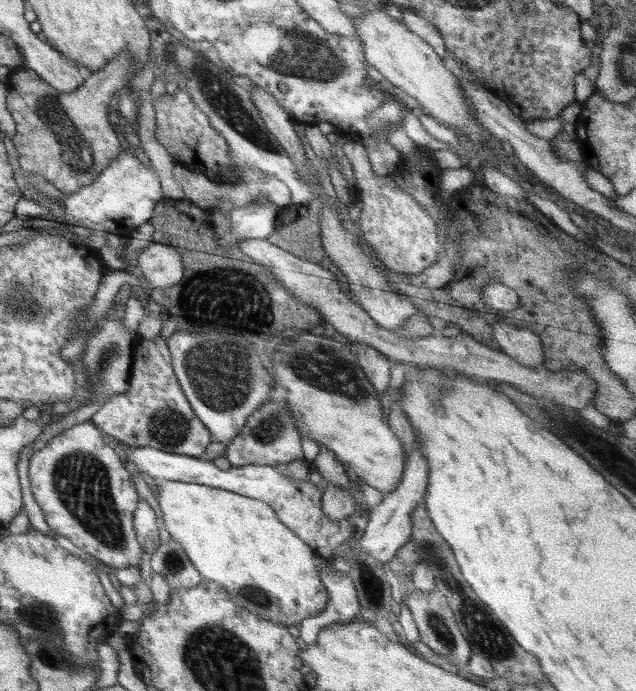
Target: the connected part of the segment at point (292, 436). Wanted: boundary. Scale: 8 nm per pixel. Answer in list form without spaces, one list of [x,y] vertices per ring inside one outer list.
[[[269,399],[252,413],[245,422],[240,434],[228,442],[225,450],[226,459],[232,466],[277,465],[298,461],[302,458],[302,436],[296,429],[296,422],[291,416],[287,402]]]

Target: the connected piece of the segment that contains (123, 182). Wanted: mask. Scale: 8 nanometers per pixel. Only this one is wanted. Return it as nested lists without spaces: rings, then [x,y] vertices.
[[[121,147],[119,155],[92,184],[65,197],[64,214],[53,219],[62,223],[56,228],[58,232],[67,232],[69,228],[66,225],[83,225],[86,220],[90,220],[94,224],[102,224],[104,231],[121,236],[131,235],[135,228],[142,226],[151,217],[154,205],[162,198],[160,177],[154,168],[147,168],[132,155],[132,151]]]

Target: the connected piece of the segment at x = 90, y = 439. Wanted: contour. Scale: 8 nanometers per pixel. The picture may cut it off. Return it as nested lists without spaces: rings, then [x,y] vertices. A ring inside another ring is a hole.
[[[85,421],[84,424],[76,424],[76,426],[68,428],[68,430],[64,430],[62,433],[52,438],[50,442],[46,444],[45,448],[34,452],[29,459],[28,470],[32,494],[34,496],[34,500],[42,509],[45,520],[48,523],[49,528],[51,528],[51,532],[55,532],[56,535],[68,538],[72,544],[75,544],[84,552],[91,554],[94,558],[97,558],[99,562],[103,562],[104,564],[114,567],[115,569],[128,568],[128,566],[131,565],[139,565],[139,567],[141,567],[146,565],[147,556],[137,541],[133,523],[134,513],[136,513],[136,505],[138,505],[139,494],[136,492],[136,487],[132,481],[130,467],[128,464],[124,464],[124,462],[122,462],[120,457],[118,457],[115,453],[114,449],[105,444],[100,433],[100,429],[98,429],[91,421]]]

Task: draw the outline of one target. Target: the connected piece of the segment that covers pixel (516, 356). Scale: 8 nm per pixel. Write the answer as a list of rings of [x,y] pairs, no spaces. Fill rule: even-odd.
[[[494,323],[492,328],[494,341],[499,342],[502,352],[511,356],[516,363],[528,368],[543,366],[543,348],[537,334],[534,334],[531,330],[519,329],[505,323]]]

